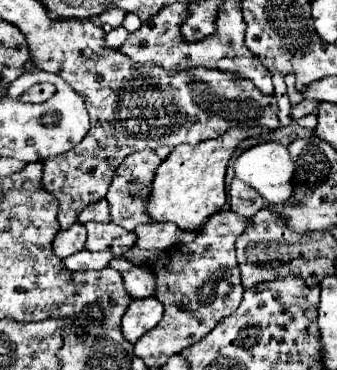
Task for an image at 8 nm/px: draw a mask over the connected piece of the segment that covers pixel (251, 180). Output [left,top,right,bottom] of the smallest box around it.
[233,142,295,204]

